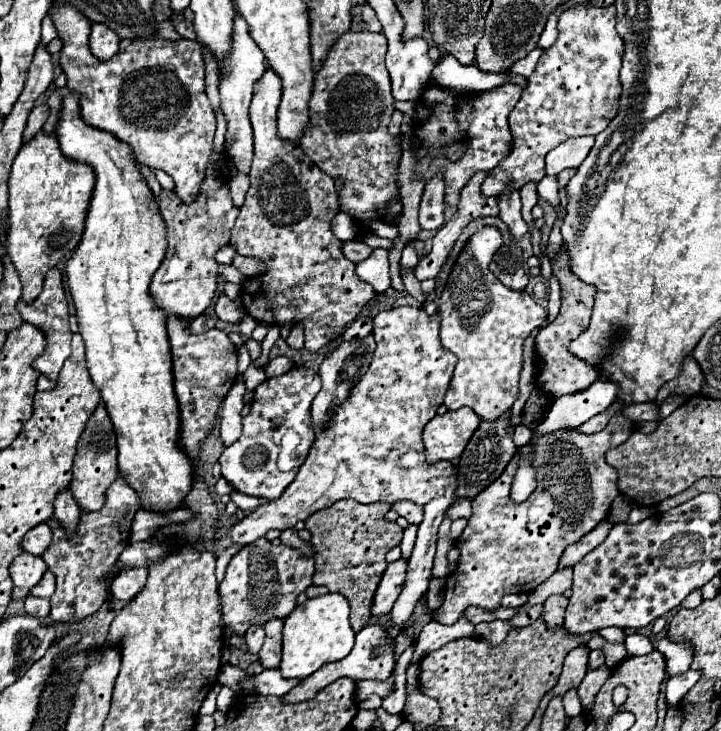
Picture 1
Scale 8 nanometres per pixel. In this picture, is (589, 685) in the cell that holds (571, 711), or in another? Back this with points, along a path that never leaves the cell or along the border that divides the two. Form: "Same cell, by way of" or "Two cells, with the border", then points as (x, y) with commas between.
Two cells, with the border (577, 689), (577, 694), (580, 698), (583, 712)

